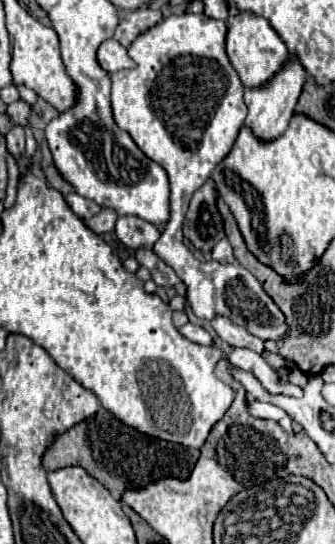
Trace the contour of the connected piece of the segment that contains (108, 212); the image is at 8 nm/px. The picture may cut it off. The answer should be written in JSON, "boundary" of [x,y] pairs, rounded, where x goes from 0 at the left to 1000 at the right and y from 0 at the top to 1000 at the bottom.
{"boundary":[[[307,382],[290,397],[278,397],[272,404],[254,404],[254,412],[290,430],[331,426],[343,419],[343,408],[349,408],[349,390],[337,382]]]}

